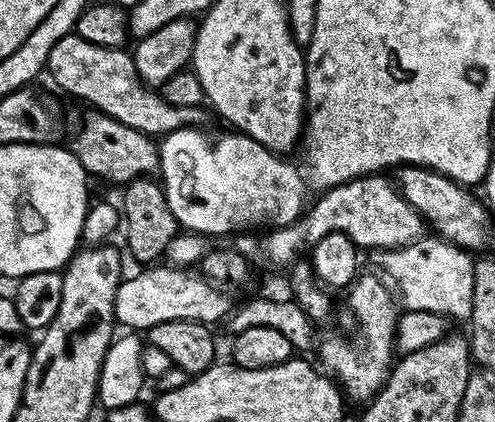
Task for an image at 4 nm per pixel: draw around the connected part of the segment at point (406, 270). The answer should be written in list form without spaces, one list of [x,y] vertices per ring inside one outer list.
[[[422,237],[406,247],[380,252],[376,256],[377,263],[393,278],[392,286],[403,300],[405,311],[426,311],[439,313],[450,320],[468,320],[473,313],[474,256],[466,248],[456,247],[440,237],[429,238]]]

